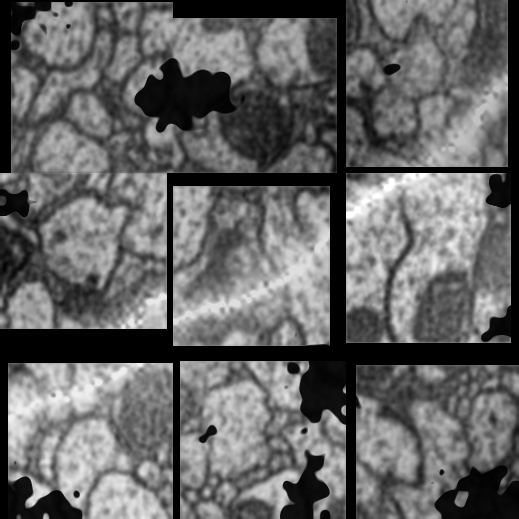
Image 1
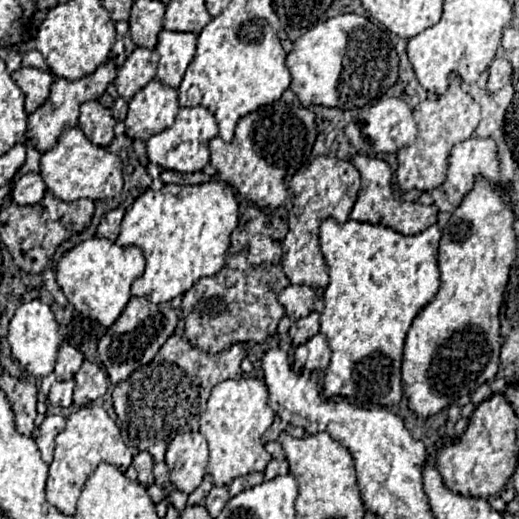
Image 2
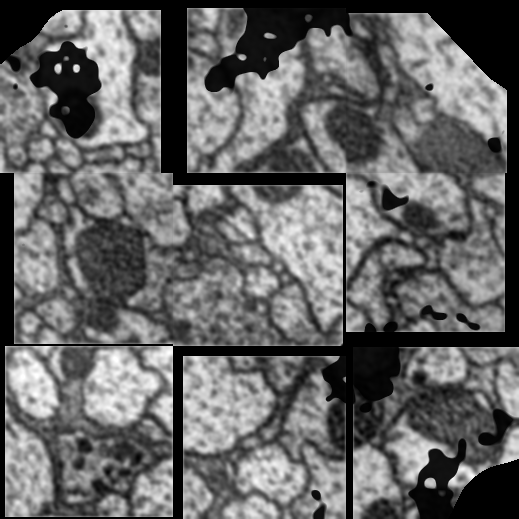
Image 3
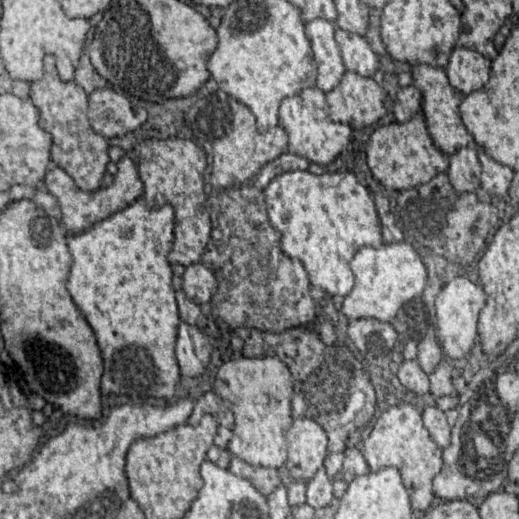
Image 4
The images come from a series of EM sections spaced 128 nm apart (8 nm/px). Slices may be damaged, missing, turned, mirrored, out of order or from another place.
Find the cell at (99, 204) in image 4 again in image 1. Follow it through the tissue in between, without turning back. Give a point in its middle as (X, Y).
(354, 152)

